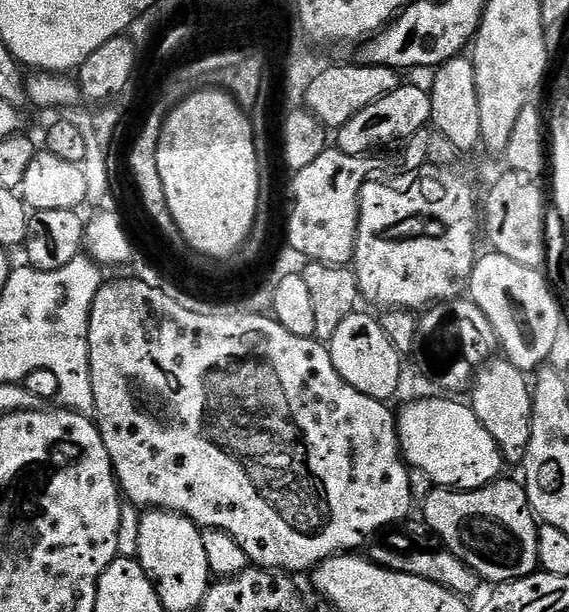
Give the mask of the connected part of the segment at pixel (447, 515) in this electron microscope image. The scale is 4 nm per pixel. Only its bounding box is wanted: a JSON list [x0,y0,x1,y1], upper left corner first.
[422,478,540,586]

